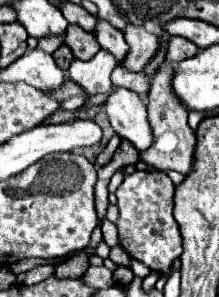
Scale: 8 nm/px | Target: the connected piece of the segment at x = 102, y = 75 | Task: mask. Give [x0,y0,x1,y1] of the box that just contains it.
[63,51,117,109]

